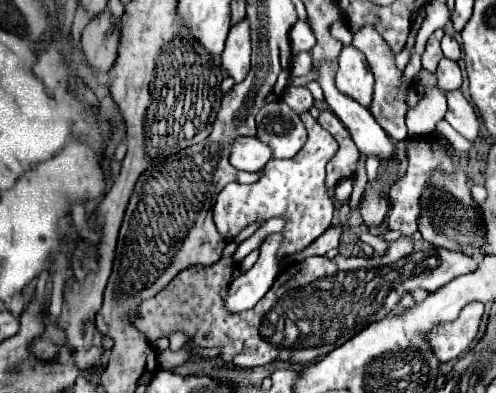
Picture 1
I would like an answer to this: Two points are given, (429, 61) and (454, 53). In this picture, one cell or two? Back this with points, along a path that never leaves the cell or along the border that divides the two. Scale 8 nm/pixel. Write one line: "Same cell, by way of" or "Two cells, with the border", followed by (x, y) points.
Two cells, with the border (445, 35), (441, 41), (441, 49), (445, 57)

